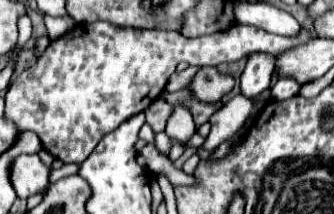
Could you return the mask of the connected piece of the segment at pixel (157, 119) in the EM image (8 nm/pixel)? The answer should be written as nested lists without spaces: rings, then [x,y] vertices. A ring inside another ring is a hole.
[[[156,99],[152,103],[152,107],[148,107],[148,111],[144,111],[144,113],[146,113],[146,123],[158,133],[158,131],[164,131],[168,115],[172,115],[172,105],[162,99]]]

